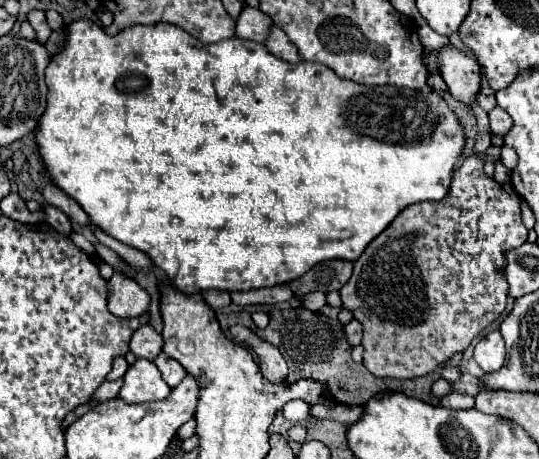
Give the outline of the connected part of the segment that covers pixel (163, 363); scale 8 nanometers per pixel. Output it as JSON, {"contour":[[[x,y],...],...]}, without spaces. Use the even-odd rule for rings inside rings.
{"contour":[[[160,353],[160,355],[154,359],[154,363],[156,363],[156,367],[160,369],[162,379],[166,381],[168,387],[176,387],[176,385],[186,377],[184,367],[180,367],[174,359],[170,359],[170,357],[164,355],[164,353]]]}

